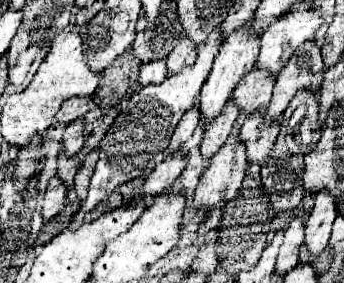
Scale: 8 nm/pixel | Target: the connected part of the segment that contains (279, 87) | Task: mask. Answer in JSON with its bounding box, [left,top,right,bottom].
[267,39,325,121]

